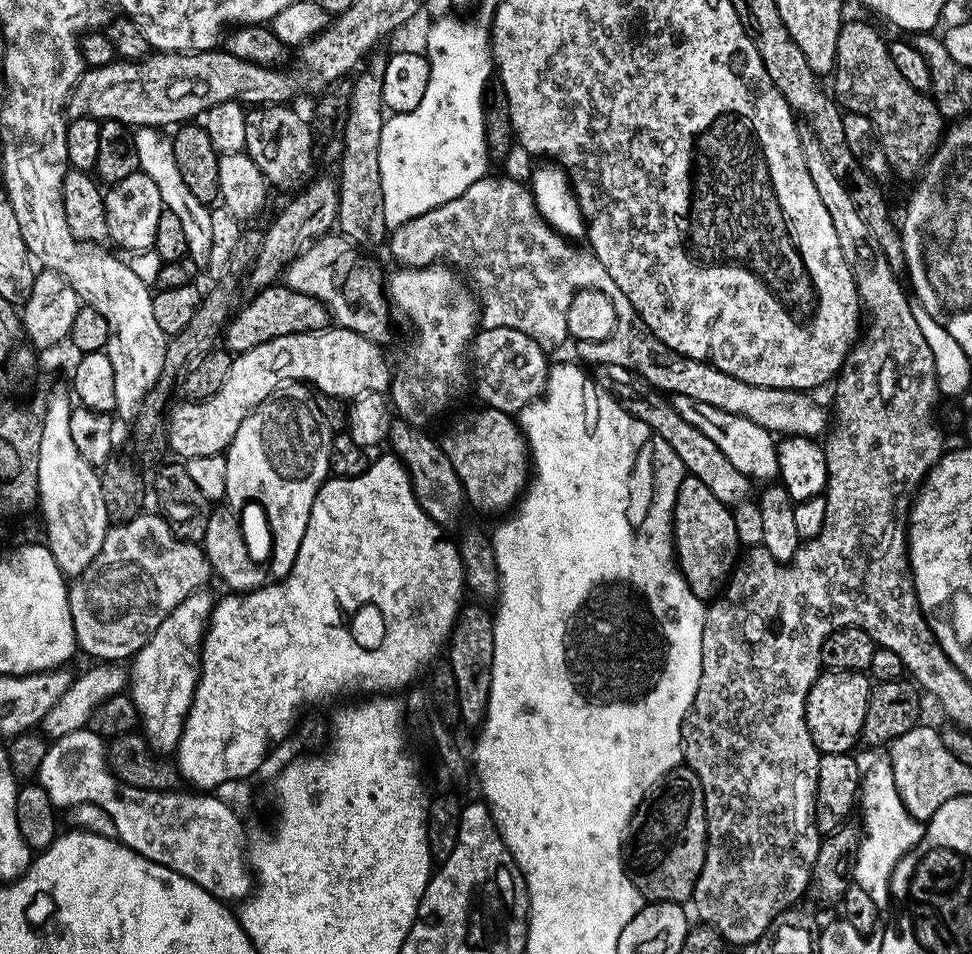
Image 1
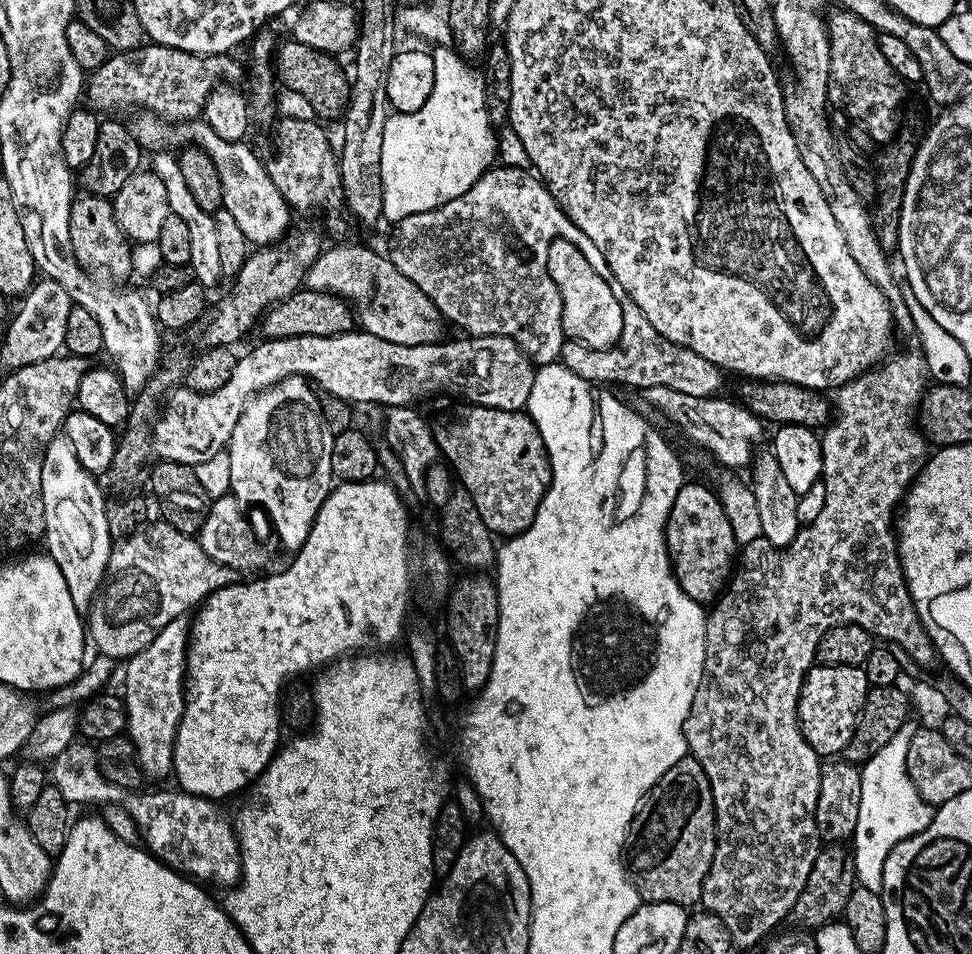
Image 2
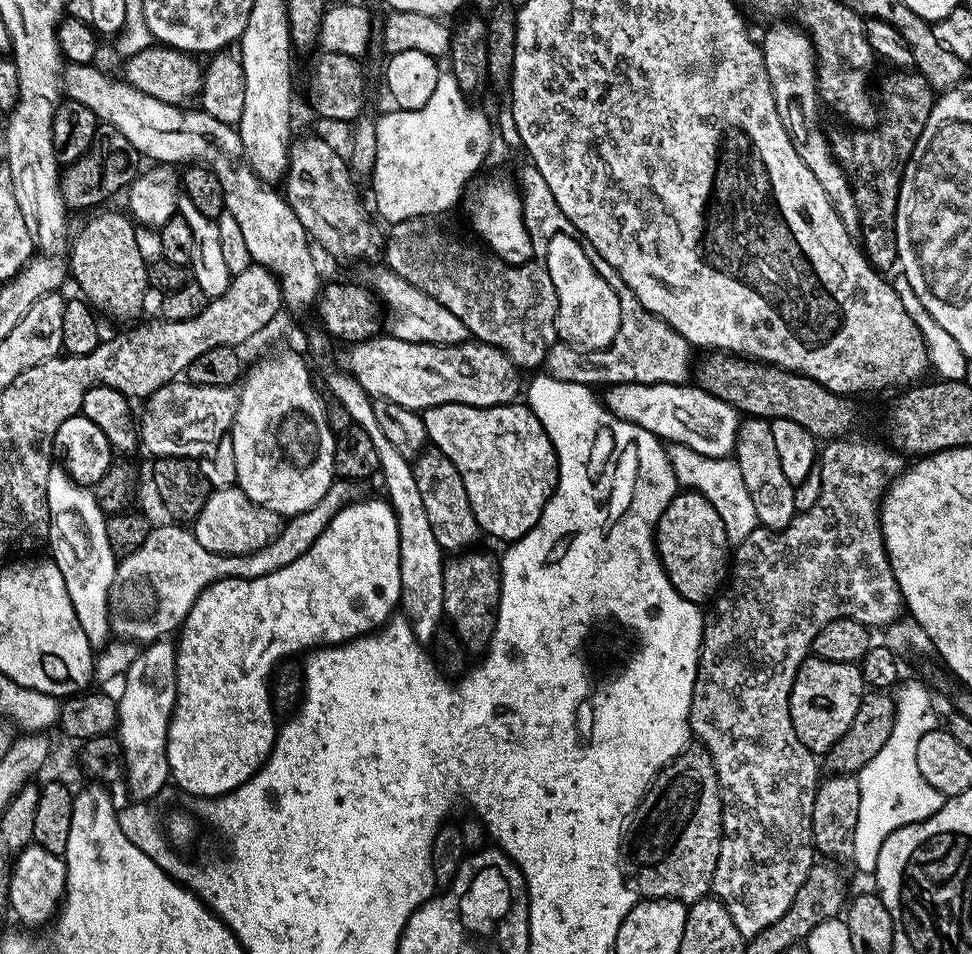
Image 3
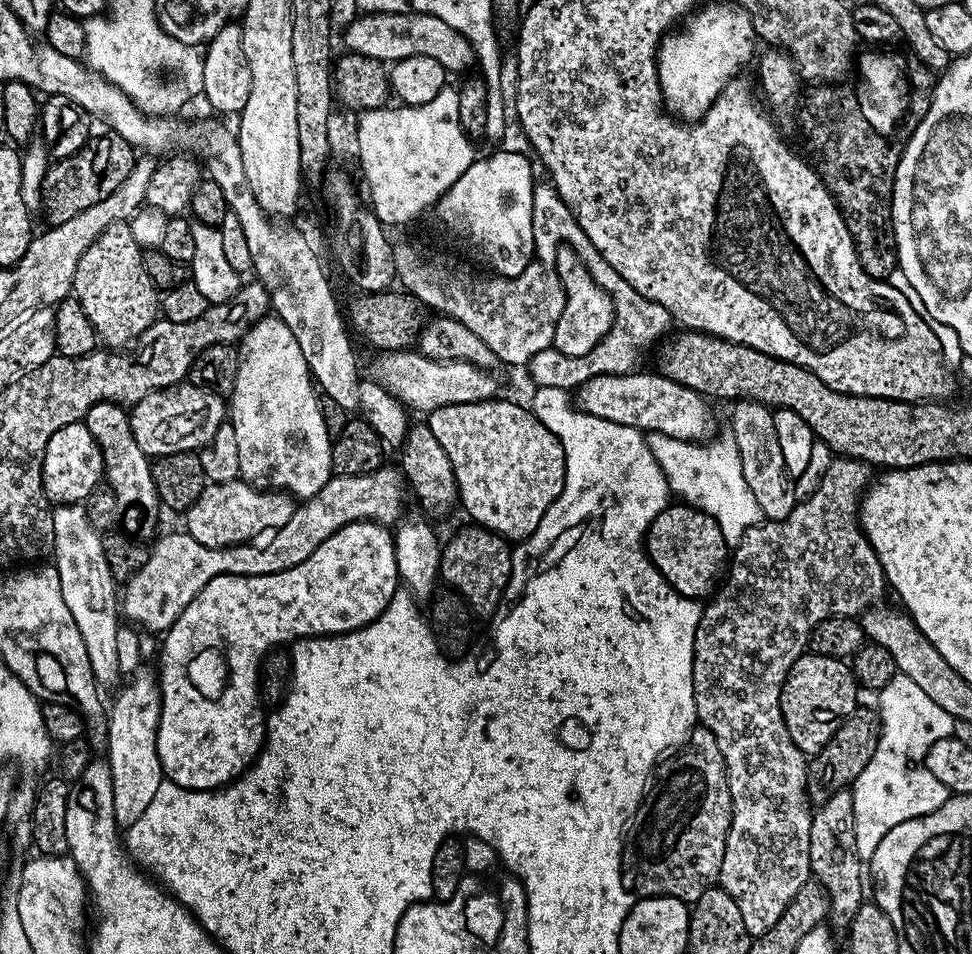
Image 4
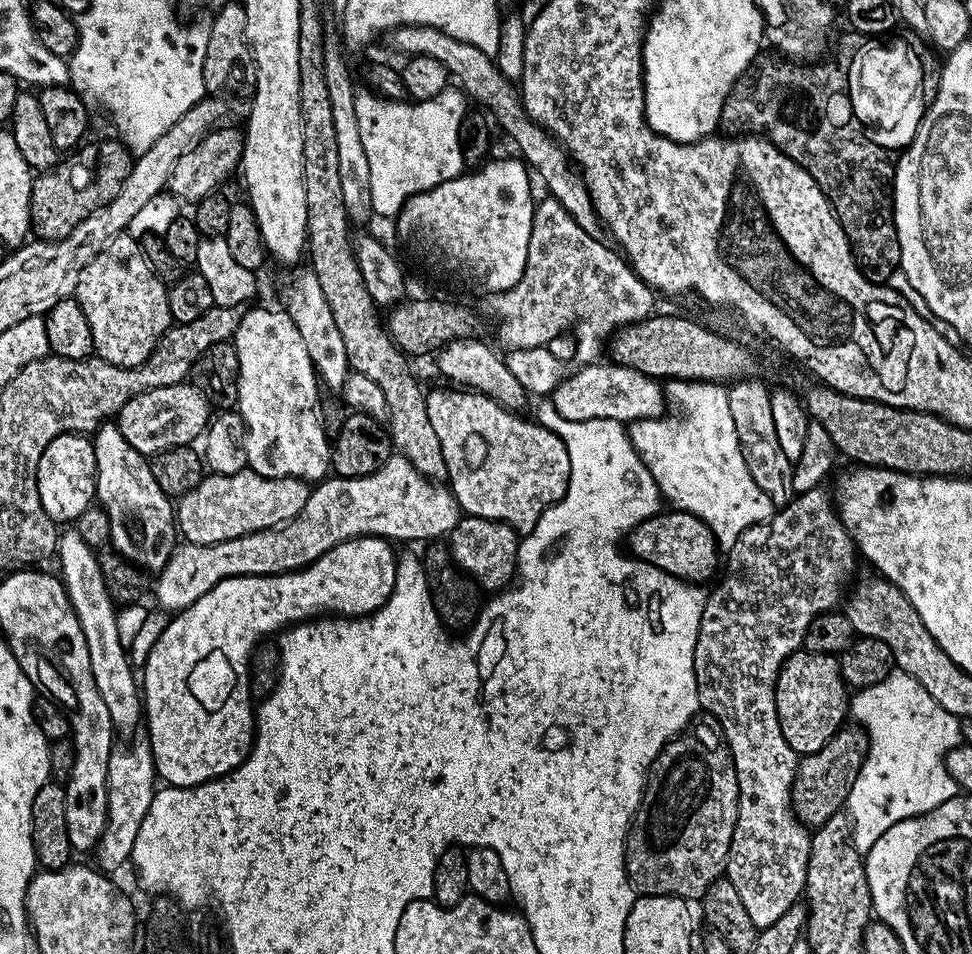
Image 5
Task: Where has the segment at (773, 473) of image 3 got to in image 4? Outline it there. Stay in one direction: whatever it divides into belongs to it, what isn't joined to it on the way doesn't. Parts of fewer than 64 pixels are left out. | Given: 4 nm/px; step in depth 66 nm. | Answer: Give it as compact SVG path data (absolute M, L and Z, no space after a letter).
M737 400L731 405L732 408L732 428L730 435L738 446L738 458L742 458L742 475L746 478L746 486L750 486L750 491L754 493L754 498L760 507L760 514L764 520L781 520L794 510L798 502L796 495L792 492L792 484L786 470L786 462L782 458L782 449L778 443L778 433L774 430L773 409L767 404L757 404L755 400Z

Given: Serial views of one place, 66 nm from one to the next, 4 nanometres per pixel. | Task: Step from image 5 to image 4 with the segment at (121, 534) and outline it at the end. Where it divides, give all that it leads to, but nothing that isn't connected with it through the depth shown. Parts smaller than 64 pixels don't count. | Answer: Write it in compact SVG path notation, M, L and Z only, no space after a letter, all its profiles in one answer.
M104 400L101 404L90 406L82 423L88 427L90 434L94 434L94 438L100 443L106 469L106 484L115 492L122 509L119 523L122 525L123 531L141 541L151 541L157 535L156 508L159 509L161 503L152 481L150 458L142 450L142 446L138 446L138 442L134 442L134 430L130 430L129 409L123 404L112 404L109 400Z

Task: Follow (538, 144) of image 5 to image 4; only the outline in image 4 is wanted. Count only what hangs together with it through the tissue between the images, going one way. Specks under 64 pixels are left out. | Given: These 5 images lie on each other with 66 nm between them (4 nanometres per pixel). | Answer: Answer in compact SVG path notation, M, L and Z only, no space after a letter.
M421 12L361 13L348 26L344 34L346 48L351 52L393 64L402 58L434 58L443 68L456 74L475 65L472 44L440 18Z

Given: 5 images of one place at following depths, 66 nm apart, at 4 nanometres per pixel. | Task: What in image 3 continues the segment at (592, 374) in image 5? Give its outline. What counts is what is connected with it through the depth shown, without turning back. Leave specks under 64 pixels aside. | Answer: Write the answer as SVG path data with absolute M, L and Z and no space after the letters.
M614 384L605 387L602 403L618 418L650 430L661 441L681 444L703 456L731 457L736 451L736 435L741 413L722 398L714 398L705 388L682 384Z

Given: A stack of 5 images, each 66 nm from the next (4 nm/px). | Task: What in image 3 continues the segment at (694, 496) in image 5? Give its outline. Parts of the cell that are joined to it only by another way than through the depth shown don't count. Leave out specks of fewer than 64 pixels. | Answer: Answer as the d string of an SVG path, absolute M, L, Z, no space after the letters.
M668 444L670 466L676 475L676 483L681 489L701 492L718 510L718 518L726 526L729 545L740 544L756 527L758 521L754 514L754 502L750 498L750 490L746 490L746 482L742 482L742 470L736 465L735 459L723 456L703 456L681 444Z

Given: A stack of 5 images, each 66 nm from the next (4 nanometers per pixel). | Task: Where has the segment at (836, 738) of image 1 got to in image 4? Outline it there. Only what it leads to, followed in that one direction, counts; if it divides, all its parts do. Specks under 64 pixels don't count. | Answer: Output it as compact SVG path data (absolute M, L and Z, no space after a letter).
M805 654L794 662L780 695L782 718L790 738L806 754L822 750L826 742L844 725L845 718L858 707L858 685L845 661Z

